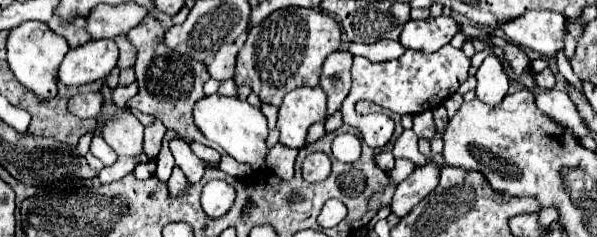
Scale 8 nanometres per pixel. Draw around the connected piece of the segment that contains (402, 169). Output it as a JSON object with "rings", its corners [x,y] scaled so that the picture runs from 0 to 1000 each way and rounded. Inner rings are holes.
{"rings":[[[663,671],[663,705],[650,730],[650,747],[653,747],[653,764],[660,772],[660,781],[667,781],[673,755],[680,755],[687,730],[693,722],[693,688],[690,679],[683,679],[683,671]]]}

